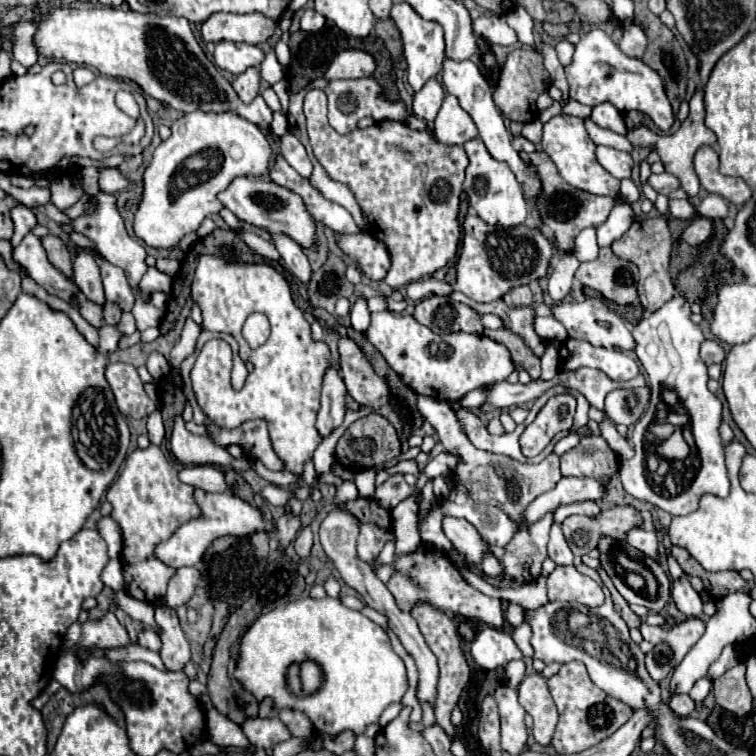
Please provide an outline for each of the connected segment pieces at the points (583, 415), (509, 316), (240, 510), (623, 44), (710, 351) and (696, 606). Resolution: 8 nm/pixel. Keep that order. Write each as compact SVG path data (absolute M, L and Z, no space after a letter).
M567 392L571 394L575 400L577 400L577 410L575 410L575 416L573 416L573 426L571 430L577 430L577 428L583 428L587 424L587 410L585 410L585 398L579 396L579 392Z
M495 300L485 304L485 312L493 312L499 314L505 320L505 328L509 328L511 332L519 334L523 338L523 342L537 354L543 356L545 352L545 338L539 338L533 330L533 318L535 314L529 308L509 308L503 300Z
M199 488L195 490L195 500L201 508L201 518L199 520L191 520L191 524L183 524L183 528L179 528L179 532L175 532L169 540L165 540L163 544L159 544L159 548L155 548L155 554L159 556L159 560L163 560L165 564L169 564L171 568L183 568L183 566L195 566L203 560L207 548L213 544L213 540L221 538L221 536L249 536L255 532L275 532L275 522L267 520L263 516L263 512L259 508L255 508L253 504L241 500L239 496L225 492L225 494L209 494L209 492L199 492Z
M629 24L623 32L623 38L619 42L619 48L633 58L641 58L645 54L647 48L647 36L645 32L637 26L637 24Z
M705 340L701 344L701 358L707 366L711 364L721 364L725 360L725 350L719 340Z
M681 580L681 582L673 582L673 590L671 590L671 598L673 598L673 604L677 606L679 612L687 614L689 618L693 616L701 616L701 598L699 594L691 588L689 580Z

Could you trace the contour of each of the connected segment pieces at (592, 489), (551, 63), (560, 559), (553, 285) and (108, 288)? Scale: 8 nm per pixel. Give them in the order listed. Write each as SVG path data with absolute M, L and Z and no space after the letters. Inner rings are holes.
M567 476L557 482L557 488L539 496L529 504L523 524L531 524L543 518L545 512L555 510L559 504L571 504L575 500L601 500L607 496L607 486L601 478L577 478Z
M545 44L543 50L541 50L541 54L543 54L543 58L545 58L545 68L547 68L547 72L551 74L553 84L563 90L563 94L565 94L563 102L565 102L565 100L569 98L569 84L567 84L567 80L565 80L565 70L563 70L563 66L559 64L559 58L557 58L557 54L555 54L555 48L551 48L551 46Z
M553 524L551 526L551 536L549 536L549 558L555 560L555 564L559 566L567 566L567 564L573 564L573 552L563 536L563 530L561 530L561 524Z
M573 253L557 256L554 262L553 274L549 278L549 296L555 302L561 302L572 288L574 274L580 262Z
M77 246L75 252L89 252L89 254L93 254L97 266L101 268L101 280L103 280L103 286L105 286L105 298L111 300L111 302L117 302L123 310L131 310L135 298L133 298L133 292L131 292L131 288L127 284L125 272L119 266L107 262L93 248L81 248L81 246Z

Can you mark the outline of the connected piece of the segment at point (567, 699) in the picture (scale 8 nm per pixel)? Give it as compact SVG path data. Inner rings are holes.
M567 662L561 666L561 670L551 676L547 680L549 684L549 692L553 696L553 702L559 710L559 724L553 736L553 748L557 754L565 754L565 752L583 752L595 744L599 744L601 740L605 740L607 736L611 736L619 726L623 726L633 710L619 702L617 698L605 694L601 688L597 688L585 666L581 662Z

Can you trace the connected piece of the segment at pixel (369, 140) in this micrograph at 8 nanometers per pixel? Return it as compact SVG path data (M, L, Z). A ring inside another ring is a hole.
M309 90L305 96L303 112L307 118L307 132L311 148L319 164L327 170L333 180L347 184L357 198L357 204L367 218L369 232L381 240L391 254L391 270L385 276L385 284L393 290L431 276L435 270L453 262L461 242L459 224L459 196L463 190L463 178L467 168L467 154L463 146L449 146L437 142L427 130L413 130L403 122L383 120L365 130L353 130L339 134L327 122L327 94L323 90Z

